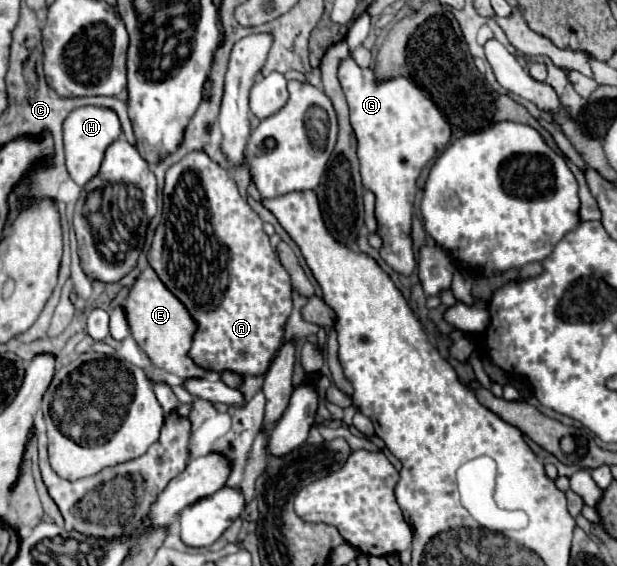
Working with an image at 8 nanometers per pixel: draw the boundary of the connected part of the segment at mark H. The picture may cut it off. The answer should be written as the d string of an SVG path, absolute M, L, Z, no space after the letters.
M78 107L64 121L64 149L66 149L66 169L68 175L82 187L86 185L104 159L106 147L122 135L118 115L112 109L104 107Z

